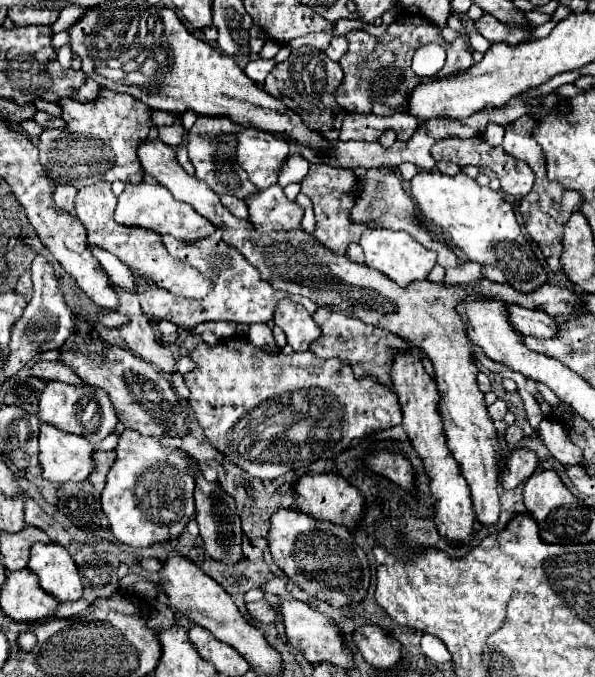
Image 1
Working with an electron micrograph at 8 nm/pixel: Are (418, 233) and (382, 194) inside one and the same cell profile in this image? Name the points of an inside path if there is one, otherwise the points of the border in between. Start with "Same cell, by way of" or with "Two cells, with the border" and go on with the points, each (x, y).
Same cell, by way of (402, 213)

